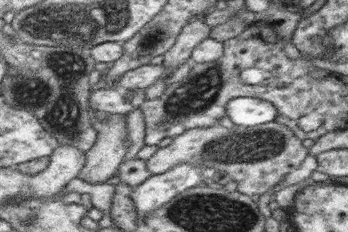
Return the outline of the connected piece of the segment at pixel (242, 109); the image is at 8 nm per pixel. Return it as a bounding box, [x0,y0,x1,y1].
[225,97,280,127]

